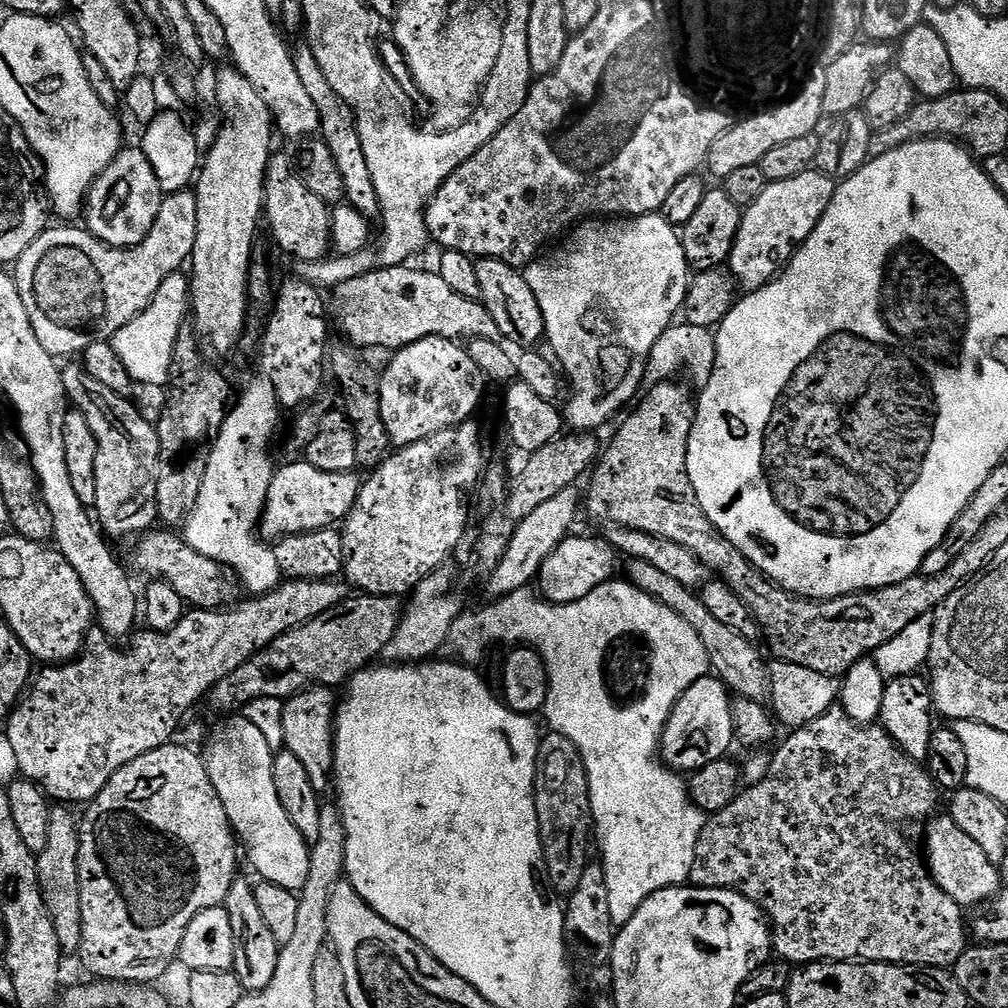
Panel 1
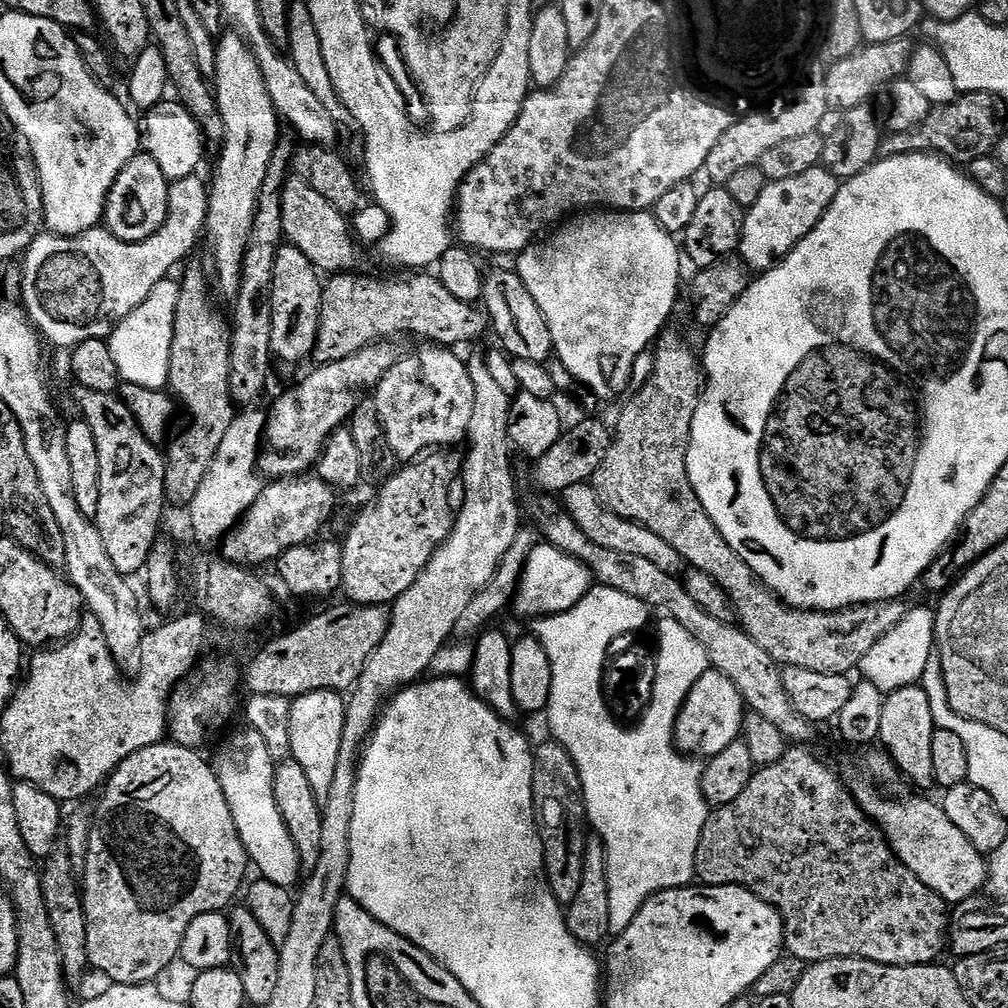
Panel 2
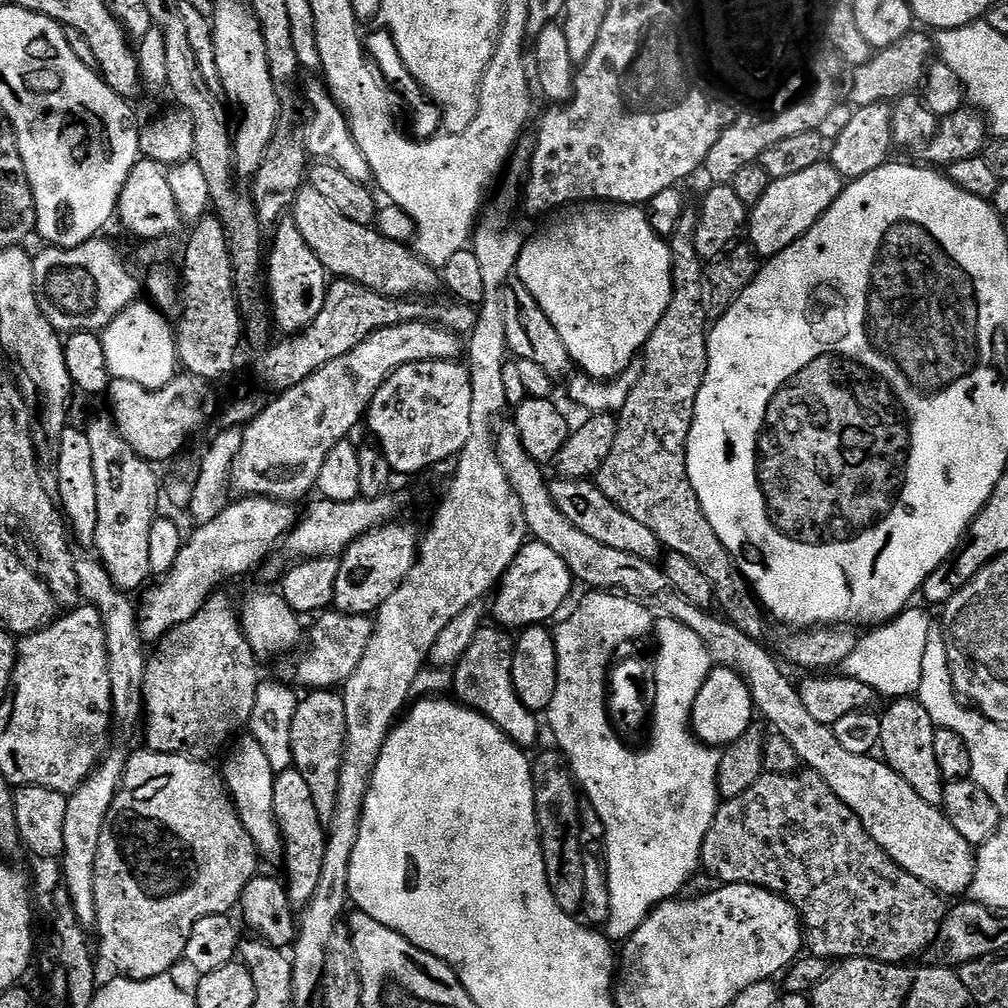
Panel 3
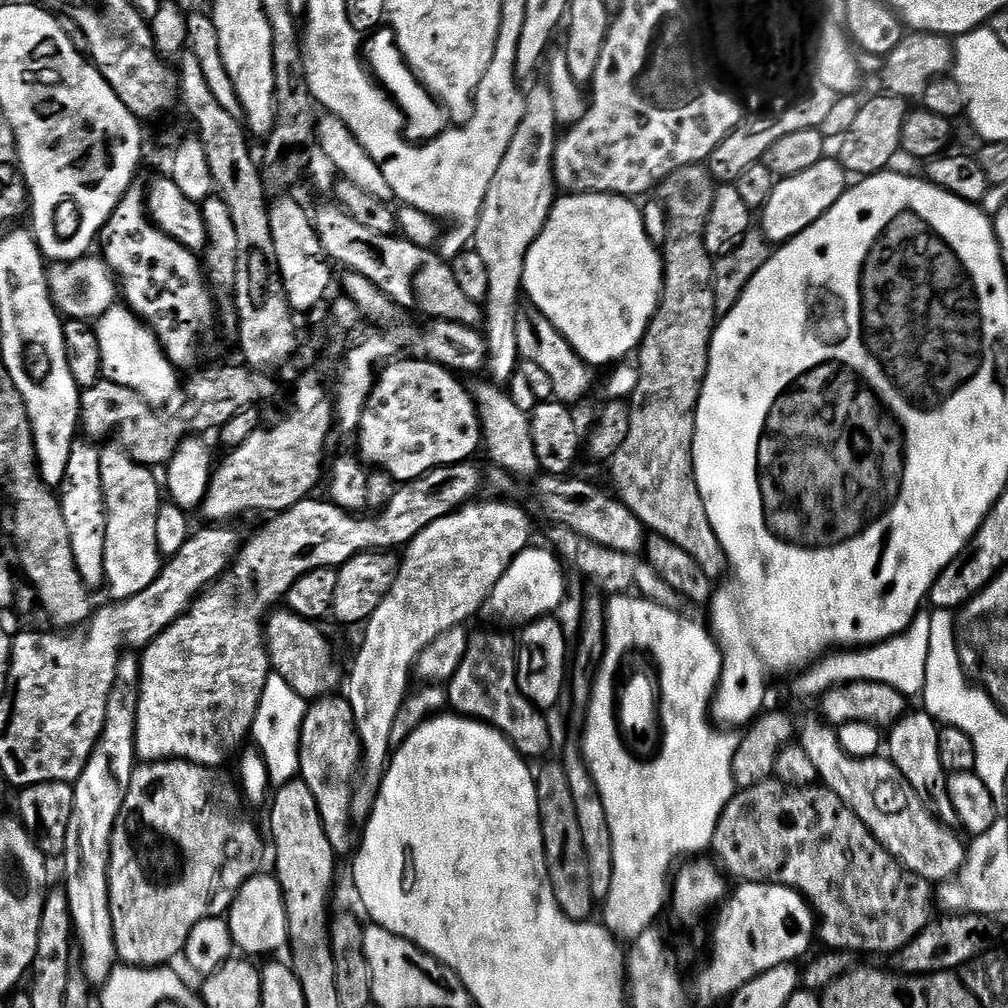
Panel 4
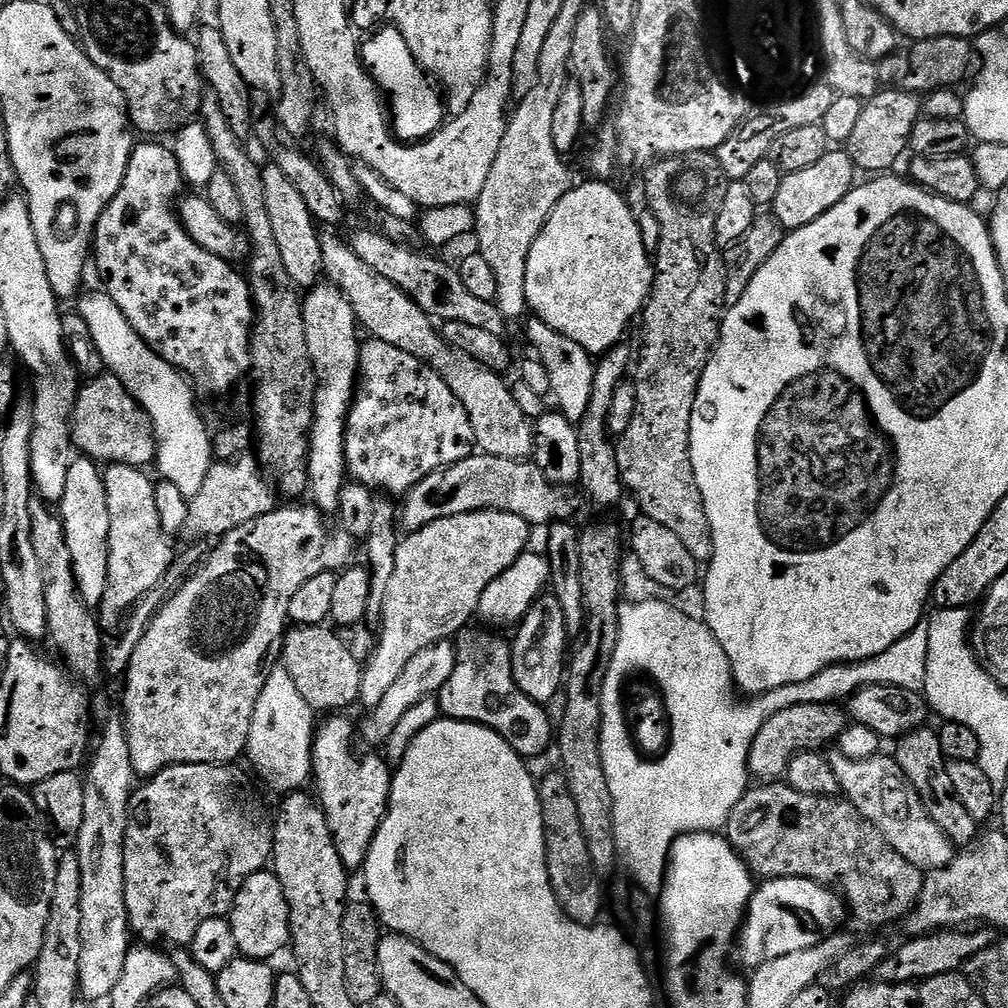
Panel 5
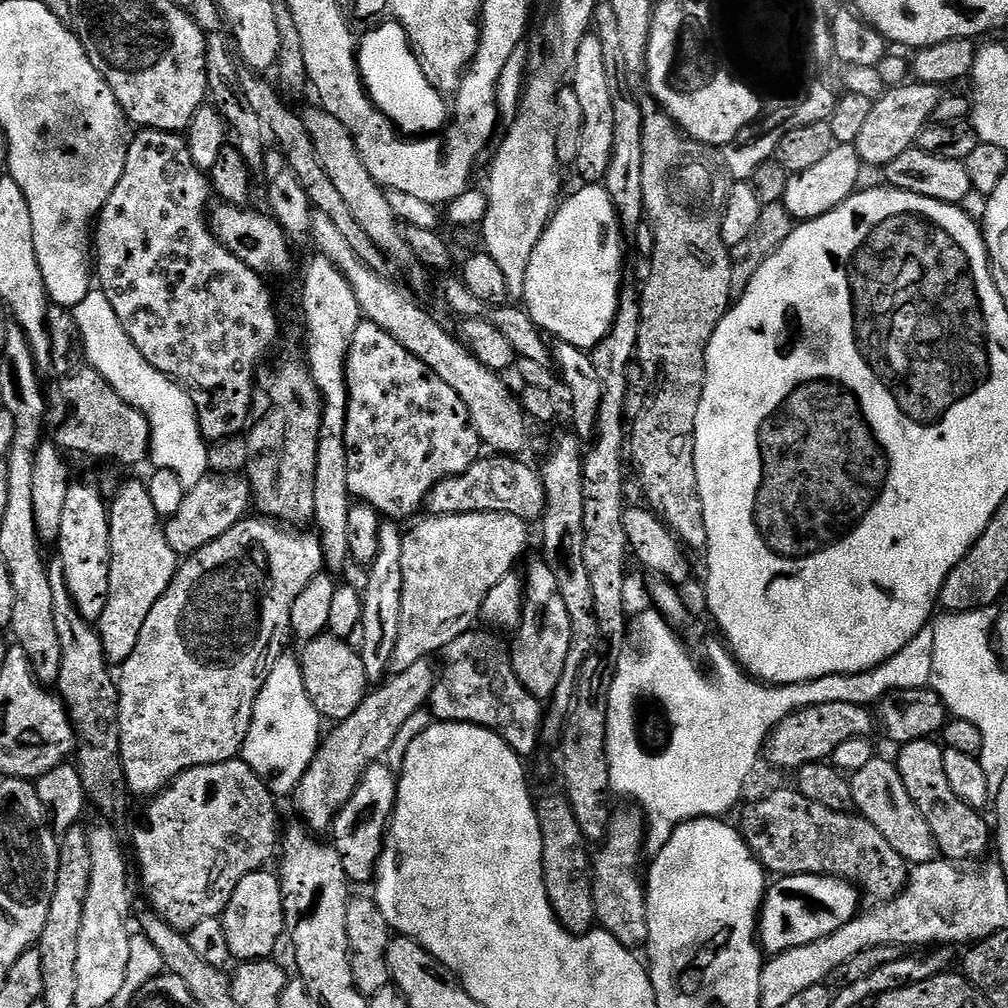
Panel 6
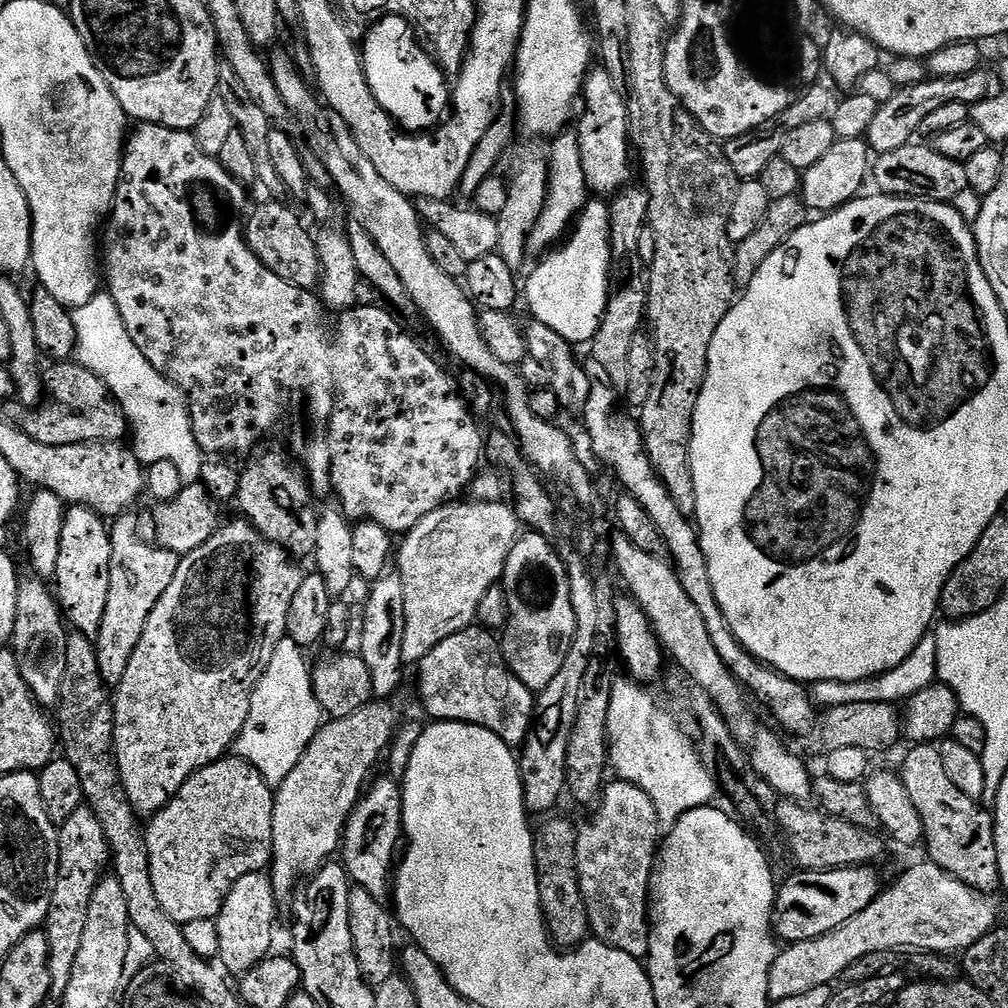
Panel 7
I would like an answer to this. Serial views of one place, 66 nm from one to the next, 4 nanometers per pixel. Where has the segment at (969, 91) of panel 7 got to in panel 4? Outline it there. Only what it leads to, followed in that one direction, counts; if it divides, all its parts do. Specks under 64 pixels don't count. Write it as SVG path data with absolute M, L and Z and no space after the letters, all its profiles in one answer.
M881 94L873 100L864 100L858 110L858 118L854 118L850 130L839 137L840 165L853 177L863 178L873 176L876 172L885 171L888 164L900 152L900 139L902 138L902 122L906 122L910 108L903 99L889 94Z

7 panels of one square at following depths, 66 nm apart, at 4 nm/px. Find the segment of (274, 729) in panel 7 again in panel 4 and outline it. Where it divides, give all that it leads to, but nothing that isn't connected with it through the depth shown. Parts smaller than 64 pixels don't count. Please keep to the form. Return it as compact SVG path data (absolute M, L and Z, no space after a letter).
M268 675L250 736L252 740L256 739L255 747L260 753L263 771L267 779L269 776L273 780L273 785L279 786L297 779L300 770L300 730L307 712L308 704L285 678Z

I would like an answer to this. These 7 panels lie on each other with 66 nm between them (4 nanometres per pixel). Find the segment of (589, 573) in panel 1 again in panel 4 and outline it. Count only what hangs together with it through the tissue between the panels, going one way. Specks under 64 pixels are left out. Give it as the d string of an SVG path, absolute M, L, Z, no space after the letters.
M551 547L523 548L510 562L510 566L498 578L494 590L490 590L488 601L483 606L485 613L489 612L500 624L517 624L523 626L543 616L555 613L556 607L564 600L565 565L560 556Z

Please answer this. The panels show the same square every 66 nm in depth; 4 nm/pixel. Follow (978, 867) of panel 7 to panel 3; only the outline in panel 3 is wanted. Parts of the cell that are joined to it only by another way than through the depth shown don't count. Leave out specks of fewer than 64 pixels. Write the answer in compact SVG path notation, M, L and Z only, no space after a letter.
M896 698L880 716L881 736L878 745L885 764L906 778L906 783L922 798L922 802L930 802L937 806L944 803L945 778L942 770L938 770L938 758L934 755L934 734L937 726L930 718L926 706L922 706L916 698Z

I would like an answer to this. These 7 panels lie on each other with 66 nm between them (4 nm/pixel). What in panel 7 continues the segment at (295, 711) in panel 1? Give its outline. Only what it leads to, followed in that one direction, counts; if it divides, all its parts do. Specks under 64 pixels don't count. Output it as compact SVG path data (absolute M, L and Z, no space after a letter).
M391 778L383 779L376 785L373 783L361 795L355 810L344 823L342 841L342 863L348 872L349 881L355 887L370 890L370 894L382 902L387 901L388 883L394 880L396 847L399 844L401 847L404 831L404 793L401 785Z

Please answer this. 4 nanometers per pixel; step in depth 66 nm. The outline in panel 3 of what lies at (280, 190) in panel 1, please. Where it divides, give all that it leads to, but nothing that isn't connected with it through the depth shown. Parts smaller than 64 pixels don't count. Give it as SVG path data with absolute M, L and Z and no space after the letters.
M305 184L303 187L300 188L299 194L295 198L295 202L293 204L293 211L292 211L292 219L294 220L295 224L298 226L298 230L302 233L302 238L305 238L306 244L310 246L312 250L314 250L314 254L316 257L319 258L319 261L322 262L325 269L327 269L329 275L339 279L345 280L352 280L356 284L362 285L366 289L372 289L375 293L380 293L383 296L390 297L392 299L403 299L403 298L410 298L413 296L427 296L426 294L430 294L429 296L435 295L434 293L437 289L440 290L442 286L442 280L439 274L439 271L429 265L429 263L423 261L421 257L417 256L414 250L405 243L400 243L396 241L392 241L384 237L381 233L370 227L367 224L356 223L350 220L350 218L345 218L322 194L318 193L318 190L314 190L312 185Z

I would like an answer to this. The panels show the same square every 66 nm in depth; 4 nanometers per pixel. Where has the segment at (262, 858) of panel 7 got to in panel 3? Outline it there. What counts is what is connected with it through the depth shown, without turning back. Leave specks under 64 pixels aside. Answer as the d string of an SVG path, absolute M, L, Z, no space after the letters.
M149 750L132 752L128 758L128 765L124 767L124 780L120 783L118 794L106 814L106 822L102 826L102 838L98 838L98 858L94 858L94 906L96 907L96 922L94 931L100 939L98 944L98 956L104 960L119 975L129 976L132 980L145 980L155 976L169 975L176 963L184 960L186 942L190 942L190 930L202 918L207 916L222 916L231 913L240 903L240 895L246 890L246 886L257 875L256 840L250 838L246 826L240 817L240 811L236 809L236 802L223 775L211 768L211 763L200 759L193 759L188 755L178 753L158 753Z

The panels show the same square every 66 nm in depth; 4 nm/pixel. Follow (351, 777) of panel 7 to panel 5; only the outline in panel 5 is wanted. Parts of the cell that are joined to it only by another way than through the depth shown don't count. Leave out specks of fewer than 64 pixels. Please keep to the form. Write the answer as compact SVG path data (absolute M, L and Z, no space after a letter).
M440 640L437 644L426 646L426 650L418 650L410 662L406 662L406 670L398 674L398 682L386 690L386 696L376 704L376 707L367 713L364 725L359 725L358 732L364 735L364 740L368 744L383 746L390 738L390 730L398 726L402 714L410 710L410 706L416 706L427 696L436 696L446 686L450 674L454 674L454 662L456 661L456 646L452 640Z

